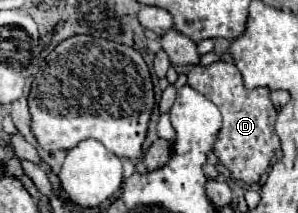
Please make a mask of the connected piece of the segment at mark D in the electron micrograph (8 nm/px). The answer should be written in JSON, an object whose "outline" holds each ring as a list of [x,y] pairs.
{"outline":[[[215,62],[211,66],[193,66],[193,70],[187,74],[189,86],[207,96],[223,114],[223,128],[219,132],[219,140],[215,144],[215,156],[219,162],[237,178],[247,184],[259,182],[261,174],[269,168],[269,162],[279,148],[279,138],[275,134],[275,118],[277,112],[271,106],[269,90],[267,88],[255,88],[247,90],[243,86],[241,74],[231,62]]]}

